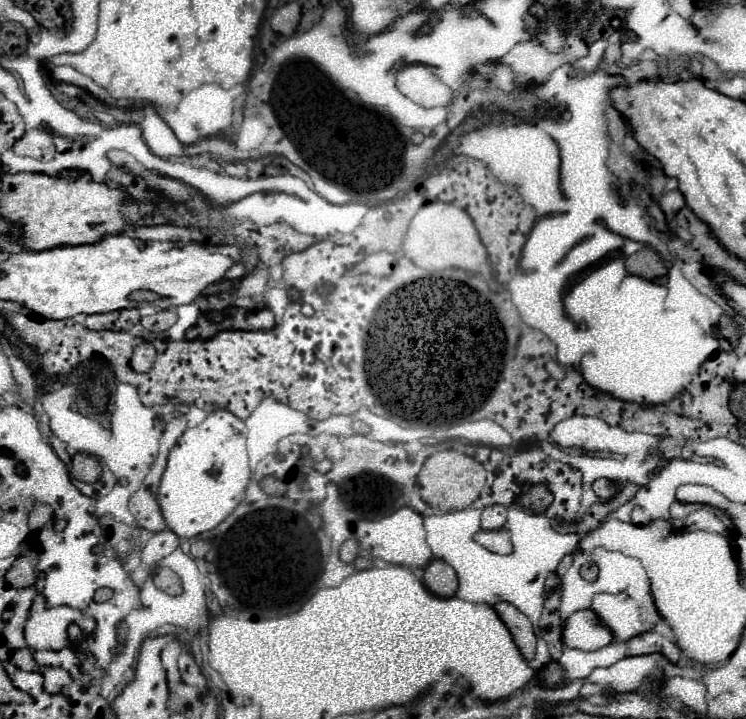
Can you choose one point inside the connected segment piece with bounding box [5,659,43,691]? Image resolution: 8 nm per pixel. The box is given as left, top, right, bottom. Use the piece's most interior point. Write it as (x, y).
(21, 679)

